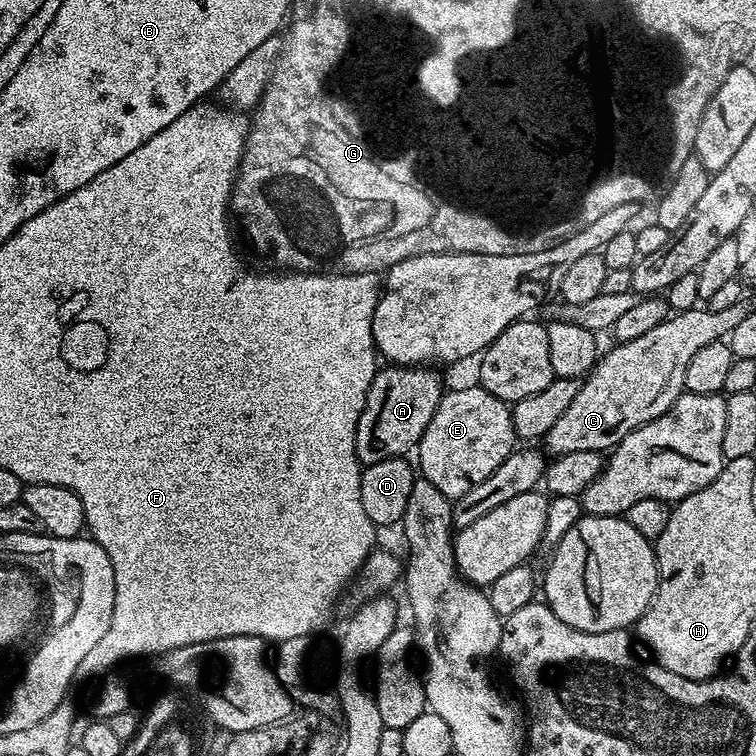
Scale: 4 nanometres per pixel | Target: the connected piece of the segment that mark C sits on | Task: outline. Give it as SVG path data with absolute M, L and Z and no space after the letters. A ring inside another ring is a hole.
M751 299L734 302L727 310L714 310L707 306L697 306L669 315L654 330L634 338L634 342L616 344L608 353L597 359L591 372L583 379L574 402L550 426L542 444L553 457L574 454L578 450L594 450L604 454L616 447L626 434L654 422L679 398L684 391L686 366L702 346L710 342L724 340L734 326L742 323L742 318L754 310Z

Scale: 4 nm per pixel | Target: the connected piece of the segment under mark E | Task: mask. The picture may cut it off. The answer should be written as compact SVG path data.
M479 386L456 388L453 392L451 389L445 391L444 397L438 402L438 410L434 410L434 418L430 418L430 426L426 426L420 439L418 472L455 502L489 478L517 444L518 437L509 405Z

